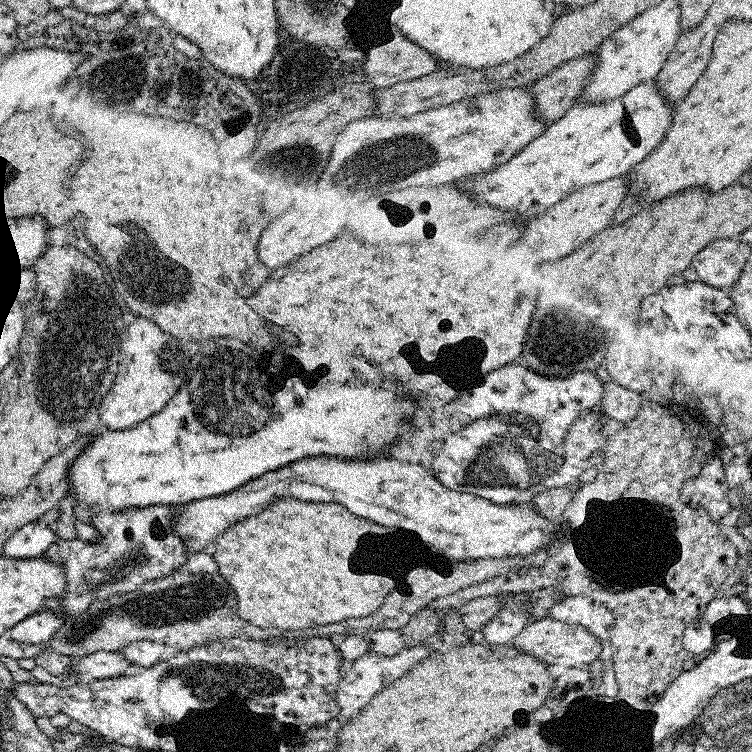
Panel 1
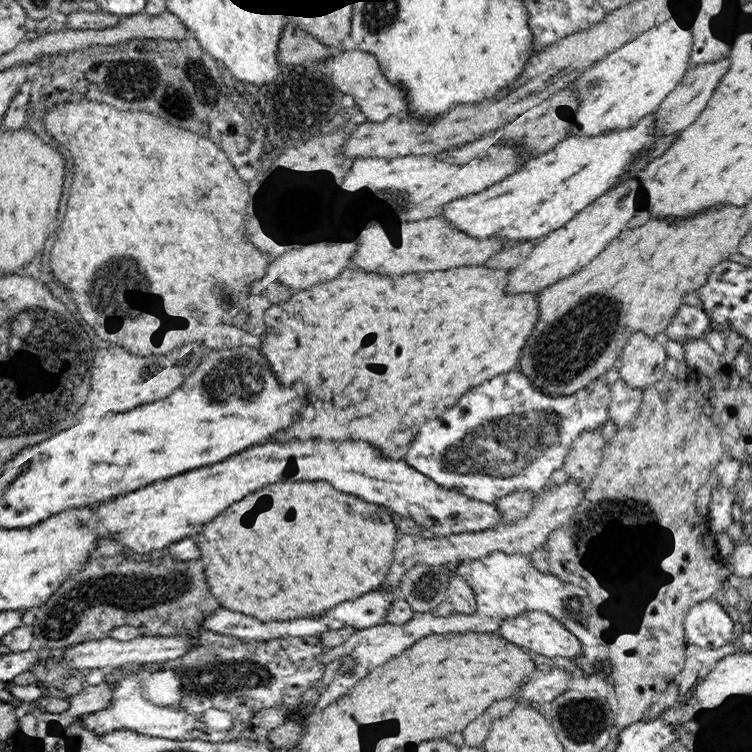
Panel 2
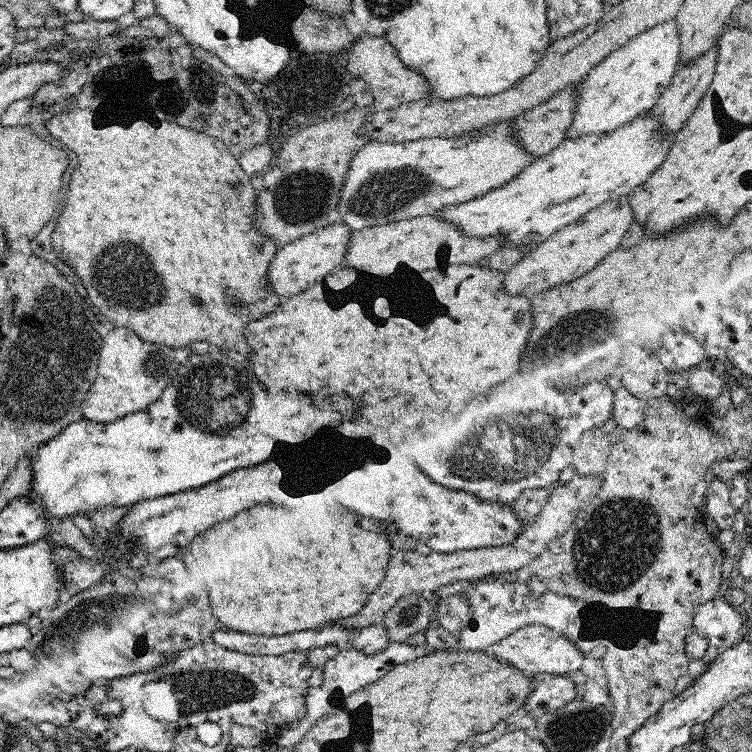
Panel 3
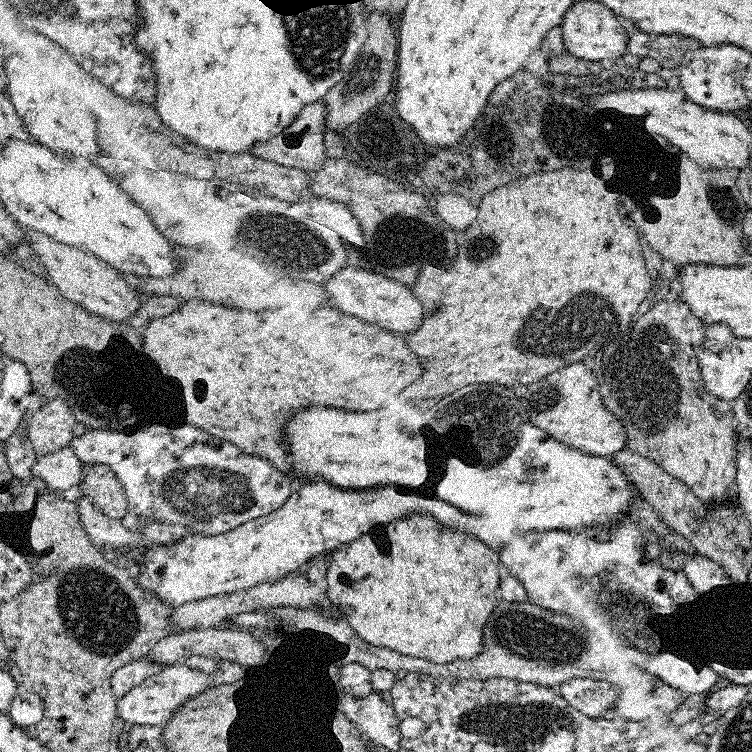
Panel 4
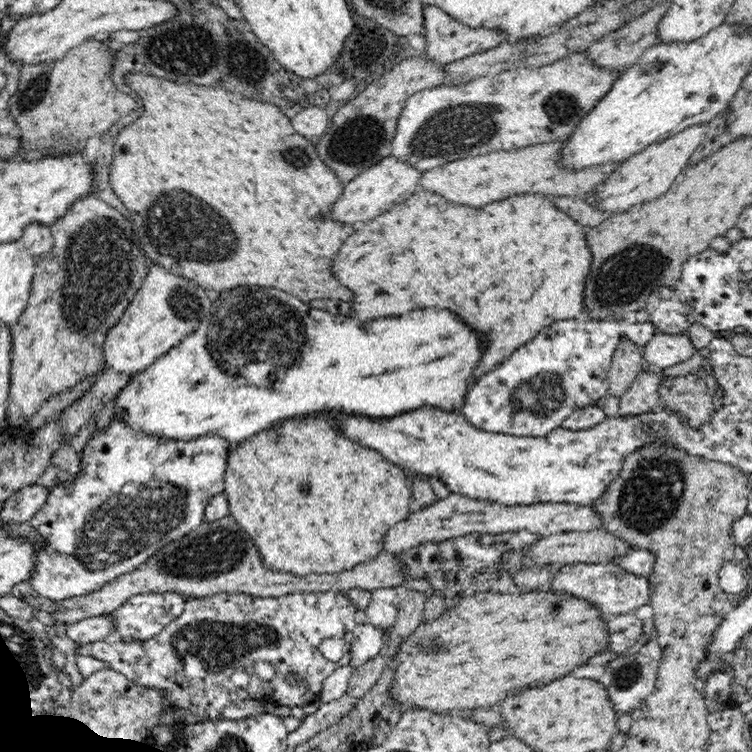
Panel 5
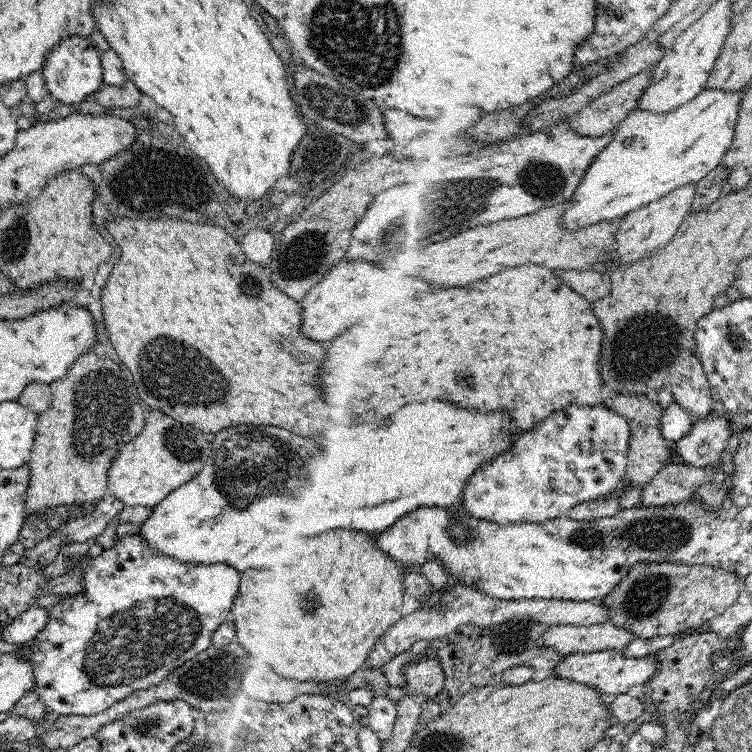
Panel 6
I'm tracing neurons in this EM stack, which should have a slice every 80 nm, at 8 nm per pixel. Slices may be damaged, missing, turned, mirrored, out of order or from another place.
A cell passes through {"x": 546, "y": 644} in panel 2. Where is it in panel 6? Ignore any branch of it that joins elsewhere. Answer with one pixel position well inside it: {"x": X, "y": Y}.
{"x": 615, "y": 676}

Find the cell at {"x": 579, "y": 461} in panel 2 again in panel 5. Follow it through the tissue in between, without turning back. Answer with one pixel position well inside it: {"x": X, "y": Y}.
{"x": 629, "y": 360}

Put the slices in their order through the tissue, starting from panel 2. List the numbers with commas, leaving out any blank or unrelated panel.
2, 3, 1, 4, 5, 6

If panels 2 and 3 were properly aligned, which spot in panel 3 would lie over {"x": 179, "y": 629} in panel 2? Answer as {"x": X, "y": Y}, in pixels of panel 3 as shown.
{"x": 178, "y": 641}

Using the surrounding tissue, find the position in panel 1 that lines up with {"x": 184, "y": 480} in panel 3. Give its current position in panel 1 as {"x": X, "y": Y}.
{"x": 209, "y": 483}

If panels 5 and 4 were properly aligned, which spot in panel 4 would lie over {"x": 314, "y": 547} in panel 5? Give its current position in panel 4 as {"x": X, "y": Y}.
{"x": 423, "y": 631}

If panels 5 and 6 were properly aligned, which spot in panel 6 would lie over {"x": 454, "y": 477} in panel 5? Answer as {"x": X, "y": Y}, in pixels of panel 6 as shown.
{"x": 448, "y": 571}

